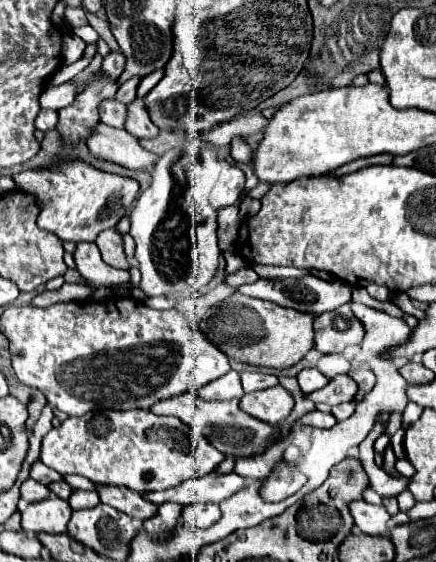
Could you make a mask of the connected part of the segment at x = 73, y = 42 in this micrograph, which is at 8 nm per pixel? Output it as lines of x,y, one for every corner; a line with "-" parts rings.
67,32
67,34
61,38
61,60
63,60
63,64
73,64
75,60
79,60
79,58
83,56
85,46
87,46
87,44
85,44
79,36

